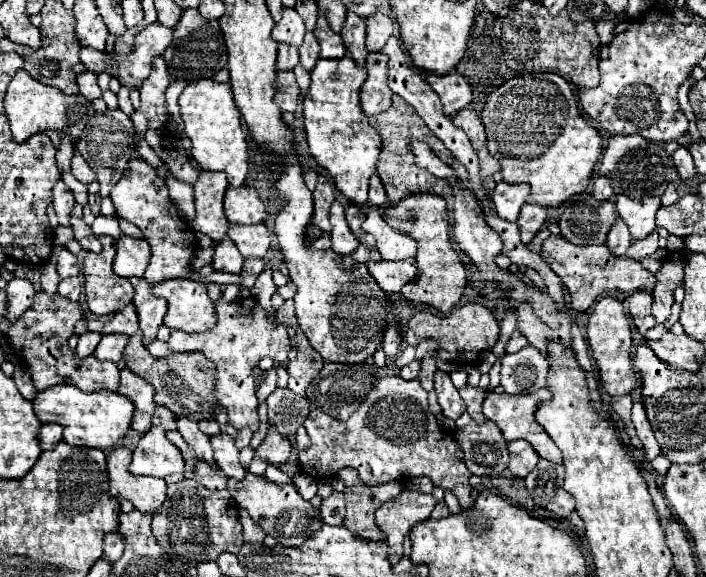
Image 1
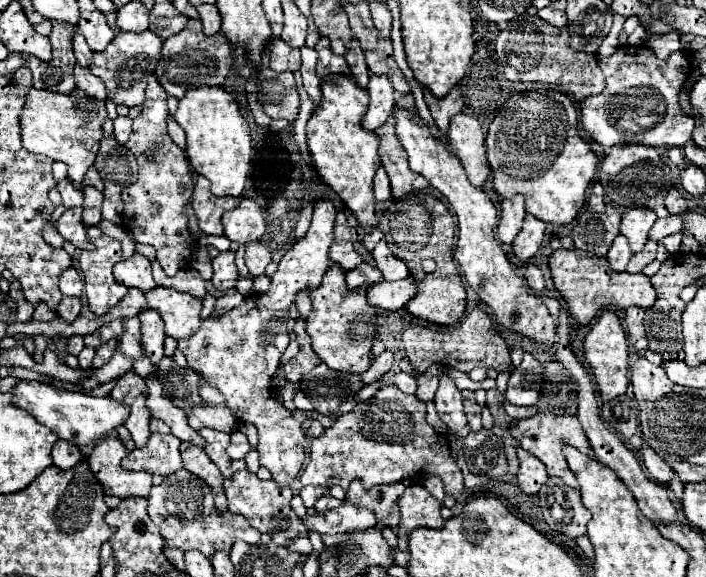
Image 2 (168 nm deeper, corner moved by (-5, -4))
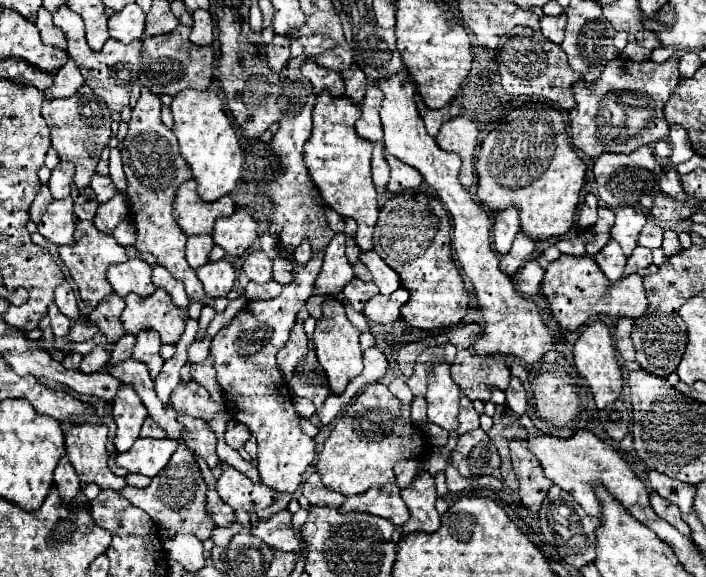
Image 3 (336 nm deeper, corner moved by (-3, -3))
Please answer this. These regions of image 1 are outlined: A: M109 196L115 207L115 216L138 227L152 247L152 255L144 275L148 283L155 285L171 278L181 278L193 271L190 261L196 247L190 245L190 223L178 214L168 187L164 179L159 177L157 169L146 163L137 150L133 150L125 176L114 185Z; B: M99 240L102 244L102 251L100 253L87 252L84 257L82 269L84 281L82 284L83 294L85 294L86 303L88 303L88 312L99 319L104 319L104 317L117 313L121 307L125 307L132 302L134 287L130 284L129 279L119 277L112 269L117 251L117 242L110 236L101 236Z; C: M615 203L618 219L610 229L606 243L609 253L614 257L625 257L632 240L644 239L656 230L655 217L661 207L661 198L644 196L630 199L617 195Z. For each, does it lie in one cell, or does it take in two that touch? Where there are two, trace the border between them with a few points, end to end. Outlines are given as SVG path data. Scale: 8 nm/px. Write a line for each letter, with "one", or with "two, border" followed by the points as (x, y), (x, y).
A: one
B: one
C: two, border (618, 219), (627, 227), (628, 234), (633, 239)

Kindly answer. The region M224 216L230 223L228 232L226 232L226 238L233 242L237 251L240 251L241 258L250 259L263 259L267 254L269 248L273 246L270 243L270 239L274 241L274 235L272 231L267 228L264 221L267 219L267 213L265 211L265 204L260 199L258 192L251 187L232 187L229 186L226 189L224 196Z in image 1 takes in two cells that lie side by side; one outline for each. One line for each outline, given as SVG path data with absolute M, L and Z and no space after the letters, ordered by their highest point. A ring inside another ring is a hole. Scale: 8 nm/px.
M227 187L223 210L230 224L252 225L267 219L265 204L251 187Z
M264 222L252 225L230 224L226 238L233 242L244 260L250 258L264 260L269 248L273 246L270 239L274 241L272 231Z

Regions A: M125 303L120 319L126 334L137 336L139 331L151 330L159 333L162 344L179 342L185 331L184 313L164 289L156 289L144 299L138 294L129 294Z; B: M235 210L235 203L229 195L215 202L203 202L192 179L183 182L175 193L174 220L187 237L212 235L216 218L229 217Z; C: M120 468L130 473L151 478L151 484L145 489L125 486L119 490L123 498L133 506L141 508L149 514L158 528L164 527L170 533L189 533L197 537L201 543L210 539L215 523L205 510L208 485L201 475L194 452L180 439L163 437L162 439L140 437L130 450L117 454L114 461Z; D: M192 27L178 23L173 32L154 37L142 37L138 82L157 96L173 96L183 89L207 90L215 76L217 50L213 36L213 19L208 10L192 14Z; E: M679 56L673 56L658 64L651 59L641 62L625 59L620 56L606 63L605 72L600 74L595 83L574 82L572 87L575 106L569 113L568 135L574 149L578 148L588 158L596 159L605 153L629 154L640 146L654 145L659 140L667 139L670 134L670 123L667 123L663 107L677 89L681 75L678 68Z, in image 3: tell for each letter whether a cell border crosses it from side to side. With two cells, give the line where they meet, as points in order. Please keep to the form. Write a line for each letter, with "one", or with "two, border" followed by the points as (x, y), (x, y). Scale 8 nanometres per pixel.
A: one
B: one
C: two, border (180, 440), (165, 467), (152, 479)
D: two, border (190, 27), (188, 38), (193, 43), (196, 45), (214, 44)
E: one

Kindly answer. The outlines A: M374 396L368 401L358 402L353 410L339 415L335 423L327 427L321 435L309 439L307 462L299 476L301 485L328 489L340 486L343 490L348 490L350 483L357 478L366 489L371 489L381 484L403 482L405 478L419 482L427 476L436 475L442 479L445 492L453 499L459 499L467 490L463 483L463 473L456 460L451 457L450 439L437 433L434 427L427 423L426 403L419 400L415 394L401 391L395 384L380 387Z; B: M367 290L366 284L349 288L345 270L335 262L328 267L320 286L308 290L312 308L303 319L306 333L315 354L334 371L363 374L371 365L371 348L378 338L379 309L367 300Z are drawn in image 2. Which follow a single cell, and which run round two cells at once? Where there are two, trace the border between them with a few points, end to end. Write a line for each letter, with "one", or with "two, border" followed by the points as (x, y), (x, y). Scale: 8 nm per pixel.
A: one
B: one

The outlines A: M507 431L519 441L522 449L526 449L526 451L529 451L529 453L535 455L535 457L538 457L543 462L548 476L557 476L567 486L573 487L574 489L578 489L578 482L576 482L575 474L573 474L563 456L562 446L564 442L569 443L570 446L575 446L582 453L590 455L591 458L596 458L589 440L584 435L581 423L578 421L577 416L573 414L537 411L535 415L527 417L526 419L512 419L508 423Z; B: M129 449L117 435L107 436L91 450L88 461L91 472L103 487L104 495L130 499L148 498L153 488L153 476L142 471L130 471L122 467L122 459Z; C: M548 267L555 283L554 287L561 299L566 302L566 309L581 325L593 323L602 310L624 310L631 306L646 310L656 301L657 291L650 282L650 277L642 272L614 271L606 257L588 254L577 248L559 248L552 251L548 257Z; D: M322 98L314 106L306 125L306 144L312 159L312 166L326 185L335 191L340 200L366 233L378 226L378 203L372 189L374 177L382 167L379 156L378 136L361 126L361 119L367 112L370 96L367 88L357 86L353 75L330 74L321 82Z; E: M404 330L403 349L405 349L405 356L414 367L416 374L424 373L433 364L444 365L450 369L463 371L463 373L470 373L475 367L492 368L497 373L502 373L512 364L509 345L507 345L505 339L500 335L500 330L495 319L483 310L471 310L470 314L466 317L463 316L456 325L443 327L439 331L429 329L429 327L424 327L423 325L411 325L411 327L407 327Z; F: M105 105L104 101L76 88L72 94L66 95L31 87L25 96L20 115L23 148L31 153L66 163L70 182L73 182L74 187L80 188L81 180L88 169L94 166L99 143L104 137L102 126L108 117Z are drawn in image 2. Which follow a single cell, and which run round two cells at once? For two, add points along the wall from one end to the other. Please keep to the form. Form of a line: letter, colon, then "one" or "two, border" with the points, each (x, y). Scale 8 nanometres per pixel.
A: one
B: one
C: one
D: one
E: one
F: one

